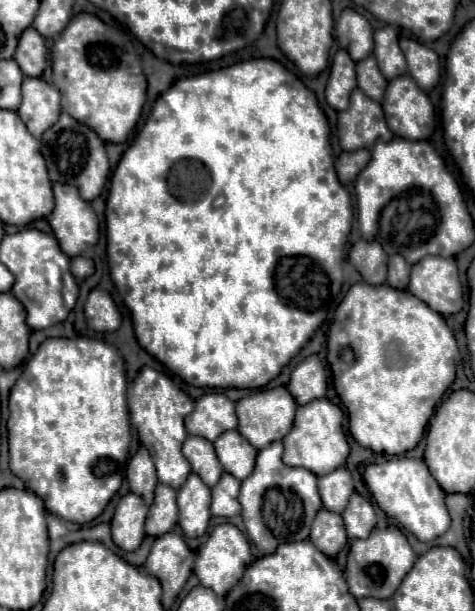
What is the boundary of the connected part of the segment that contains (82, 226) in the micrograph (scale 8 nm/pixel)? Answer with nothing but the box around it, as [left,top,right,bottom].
[47,184,99,256]

